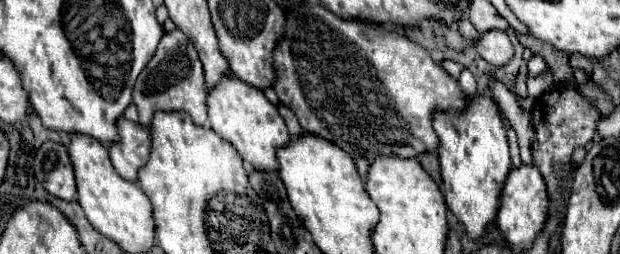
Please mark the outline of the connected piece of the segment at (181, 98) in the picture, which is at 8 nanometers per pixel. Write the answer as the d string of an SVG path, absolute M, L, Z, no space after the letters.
M177 28L173 32L165 32L155 56L143 68L143 72L139 74L135 88L133 88L133 104L139 110L139 122L143 126L149 126L149 120L155 110L165 110L165 112L185 110L191 114L191 118L197 126L203 126L207 122L205 98L207 98L205 74L203 74L203 64L197 56L195 46Z

